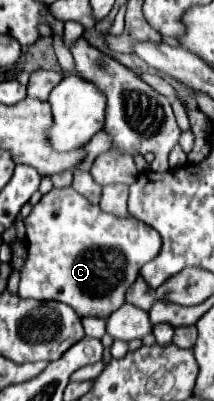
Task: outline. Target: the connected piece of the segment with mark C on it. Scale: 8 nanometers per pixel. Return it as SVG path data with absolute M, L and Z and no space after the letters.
M72 188L52 190L40 198L40 202L32 208L28 218L24 218L26 240L28 240L28 260L20 272L20 298L34 300L58 300L76 310L78 316L96 316L108 318L114 310L118 310L124 302L124 294L130 284L140 274L140 268L158 254L162 246L158 232L154 232L148 224L142 224L134 216L118 218L114 214L106 214L100 206L90 204L84 196L74 192Z

